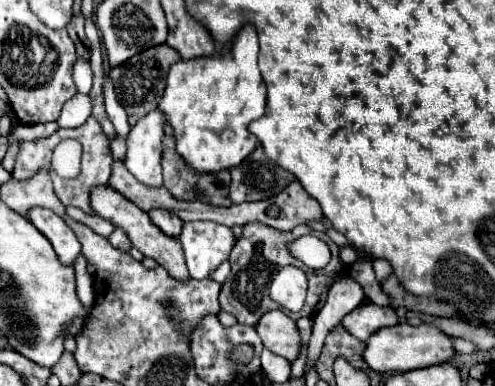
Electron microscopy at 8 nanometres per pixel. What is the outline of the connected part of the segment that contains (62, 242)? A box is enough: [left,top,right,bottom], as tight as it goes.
[27,208,81,264]

